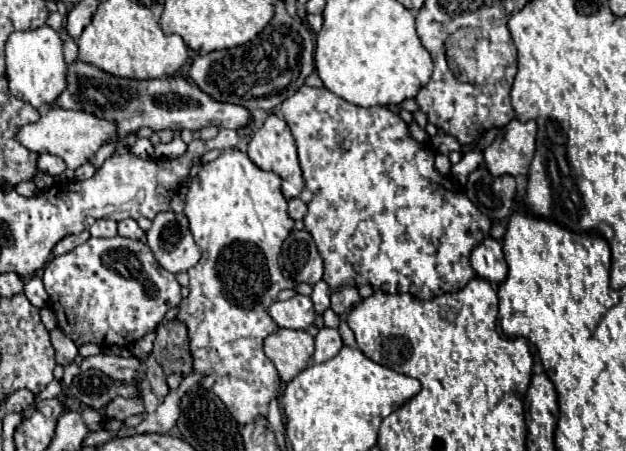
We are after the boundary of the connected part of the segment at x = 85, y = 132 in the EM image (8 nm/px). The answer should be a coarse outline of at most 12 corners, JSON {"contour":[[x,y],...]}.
{"contour":[[48,109],[16,139],[76,171],[114,135],[84,111]]}

